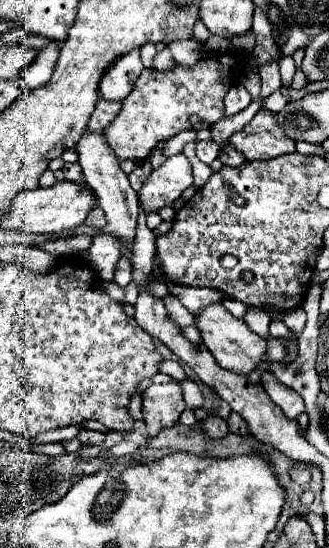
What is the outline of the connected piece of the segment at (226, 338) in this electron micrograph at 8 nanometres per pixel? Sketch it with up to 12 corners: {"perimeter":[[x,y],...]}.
{"perimeter":[[222,303],[194,315],[220,367],[250,375],[266,339]]}

